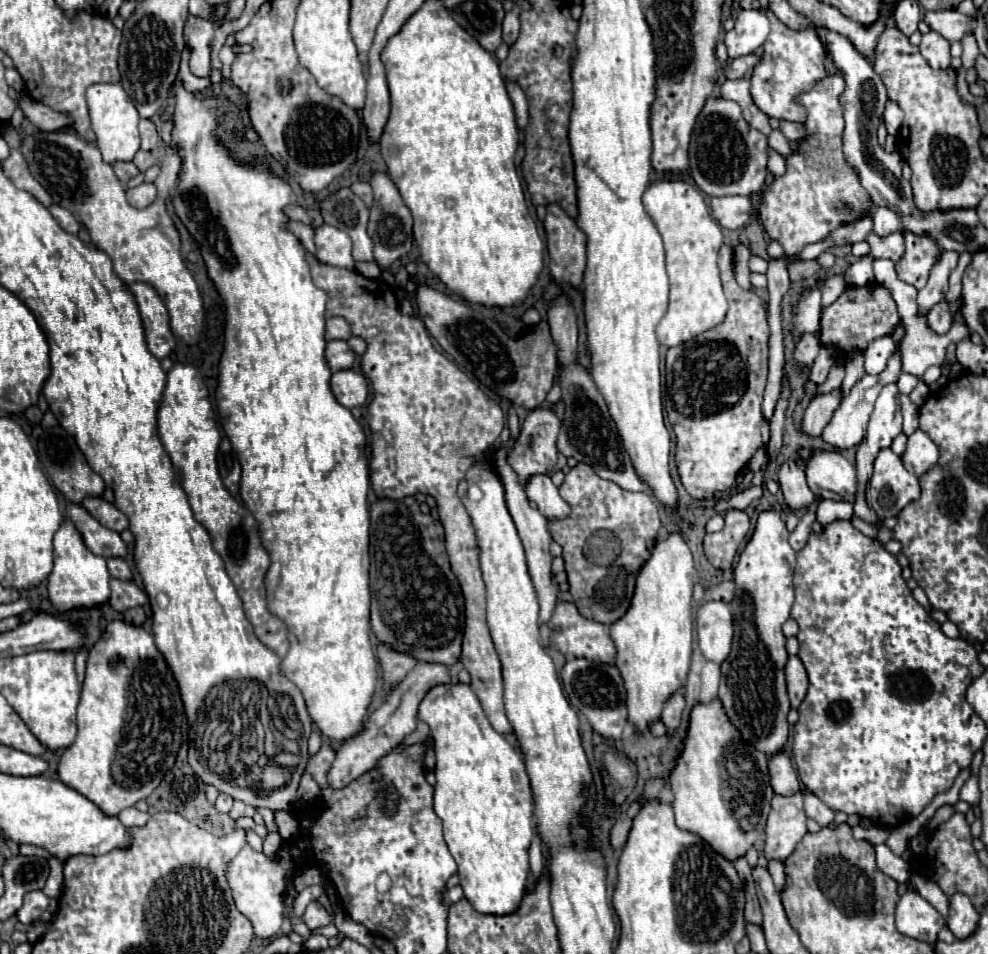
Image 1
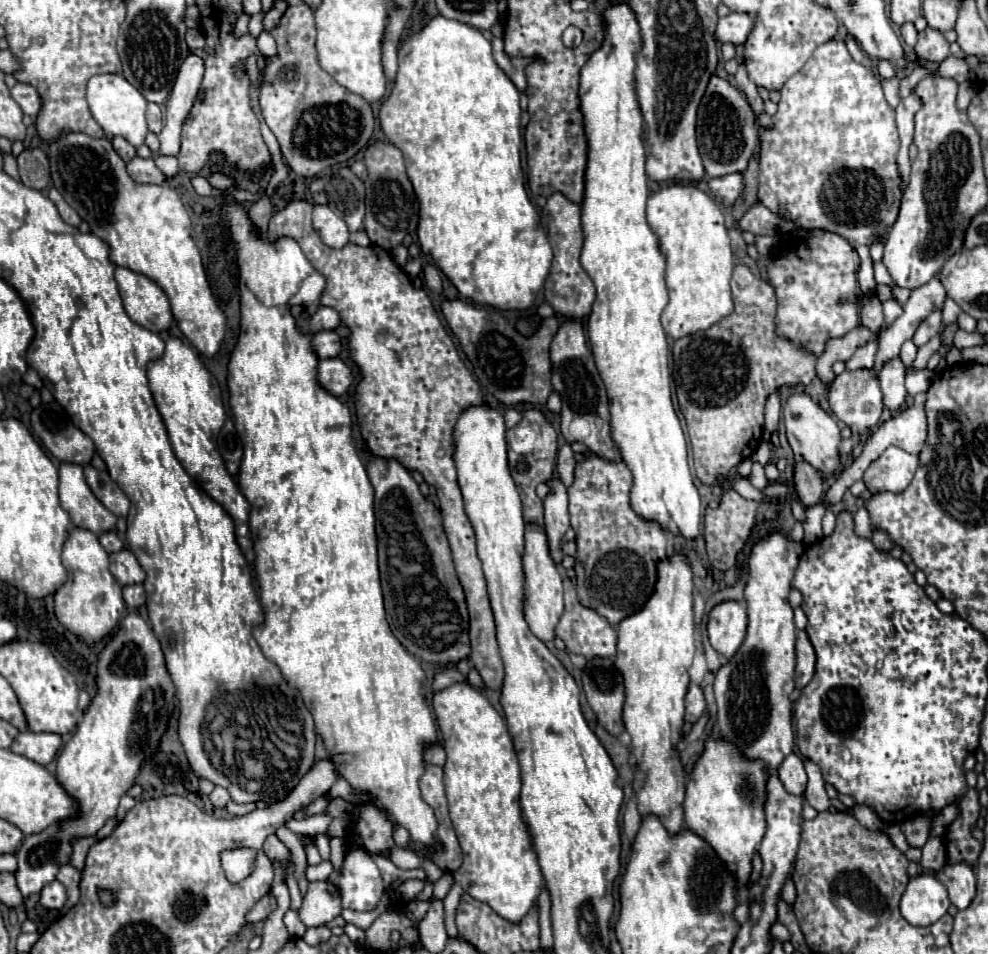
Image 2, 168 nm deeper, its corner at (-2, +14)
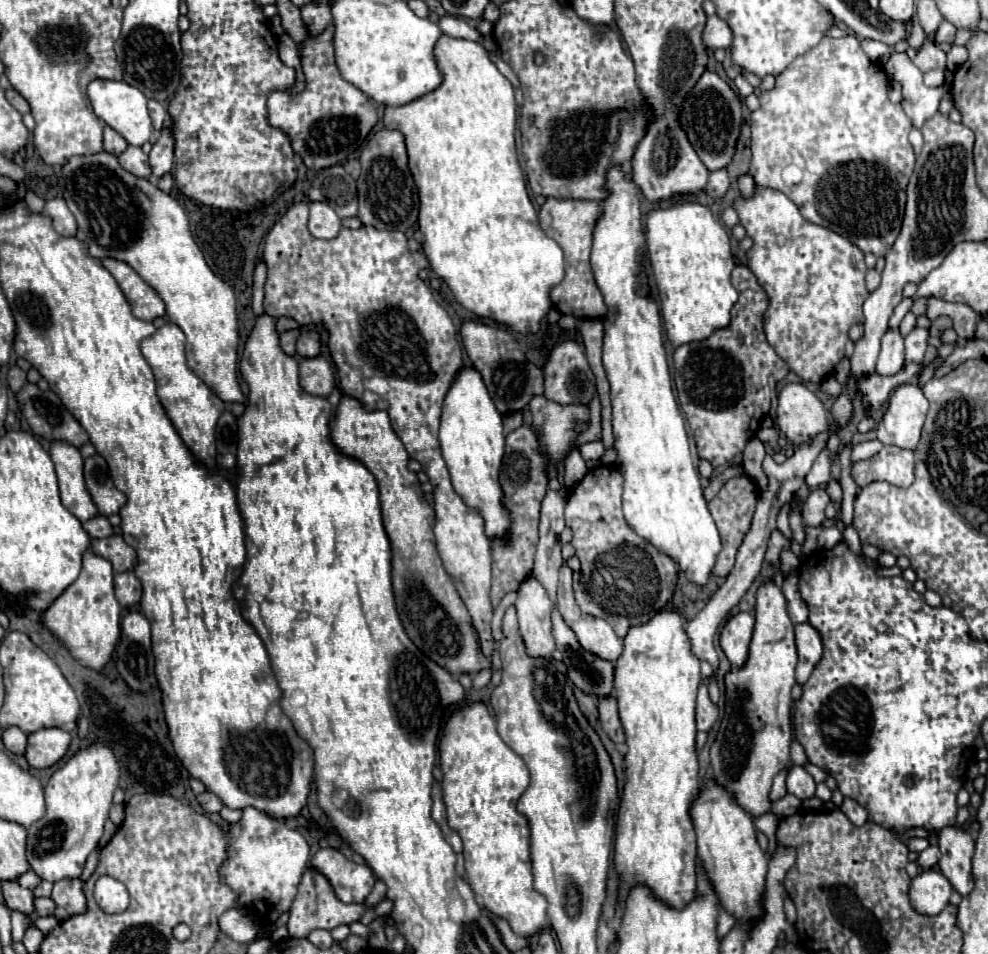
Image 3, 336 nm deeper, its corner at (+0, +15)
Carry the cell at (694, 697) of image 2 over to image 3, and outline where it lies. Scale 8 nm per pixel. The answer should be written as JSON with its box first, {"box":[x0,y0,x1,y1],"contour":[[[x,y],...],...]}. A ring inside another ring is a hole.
{"box":[697,684,719,732],"contour":[[[701,684],[699,696],[697,696],[697,728],[703,732],[709,732],[717,722],[717,716],[719,716],[719,706],[711,702],[707,686]]]}

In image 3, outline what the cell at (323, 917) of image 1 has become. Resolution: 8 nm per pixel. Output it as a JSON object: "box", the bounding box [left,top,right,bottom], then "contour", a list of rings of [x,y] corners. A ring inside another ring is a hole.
{"box":[287,868,367,938],"contour":[[[307,868],[301,882],[299,882],[297,896],[295,896],[295,900],[291,904],[291,910],[289,910],[289,922],[287,922],[289,936],[291,938],[307,938],[317,928],[333,930],[341,924],[351,924],[351,922],[359,920],[359,916],[365,910],[367,908],[363,904],[345,904],[345,902],[341,902],[335,896],[333,886],[329,884],[329,880],[321,872],[317,872],[315,868]]]}

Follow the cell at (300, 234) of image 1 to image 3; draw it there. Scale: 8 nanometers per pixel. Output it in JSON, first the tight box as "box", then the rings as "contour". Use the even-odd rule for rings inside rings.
{"box":[117,146,151,178],"contour":[[[127,146],[127,150],[121,156],[117,156],[117,158],[119,158],[119,164],[127,172],[131,172],[133,176],[141,176],[141,178],[149,178],[151,176],[151,168],[149,168],[147,154],[141,148]]]}

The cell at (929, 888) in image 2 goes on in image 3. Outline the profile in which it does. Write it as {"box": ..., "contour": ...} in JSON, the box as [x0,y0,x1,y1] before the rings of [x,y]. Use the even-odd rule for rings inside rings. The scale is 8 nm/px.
{"box":[911,868,951,914],"contour":[[[937,868],[925,870],[911,880],[911,906],[919,914],[939,914],[949,904],[951,890],[951,882]]]}

